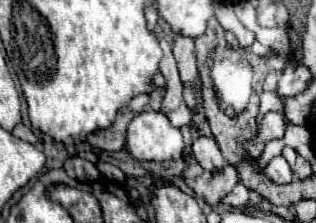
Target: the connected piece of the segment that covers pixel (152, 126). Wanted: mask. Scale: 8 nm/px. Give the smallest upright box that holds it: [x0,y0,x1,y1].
[126,111,188,163]

